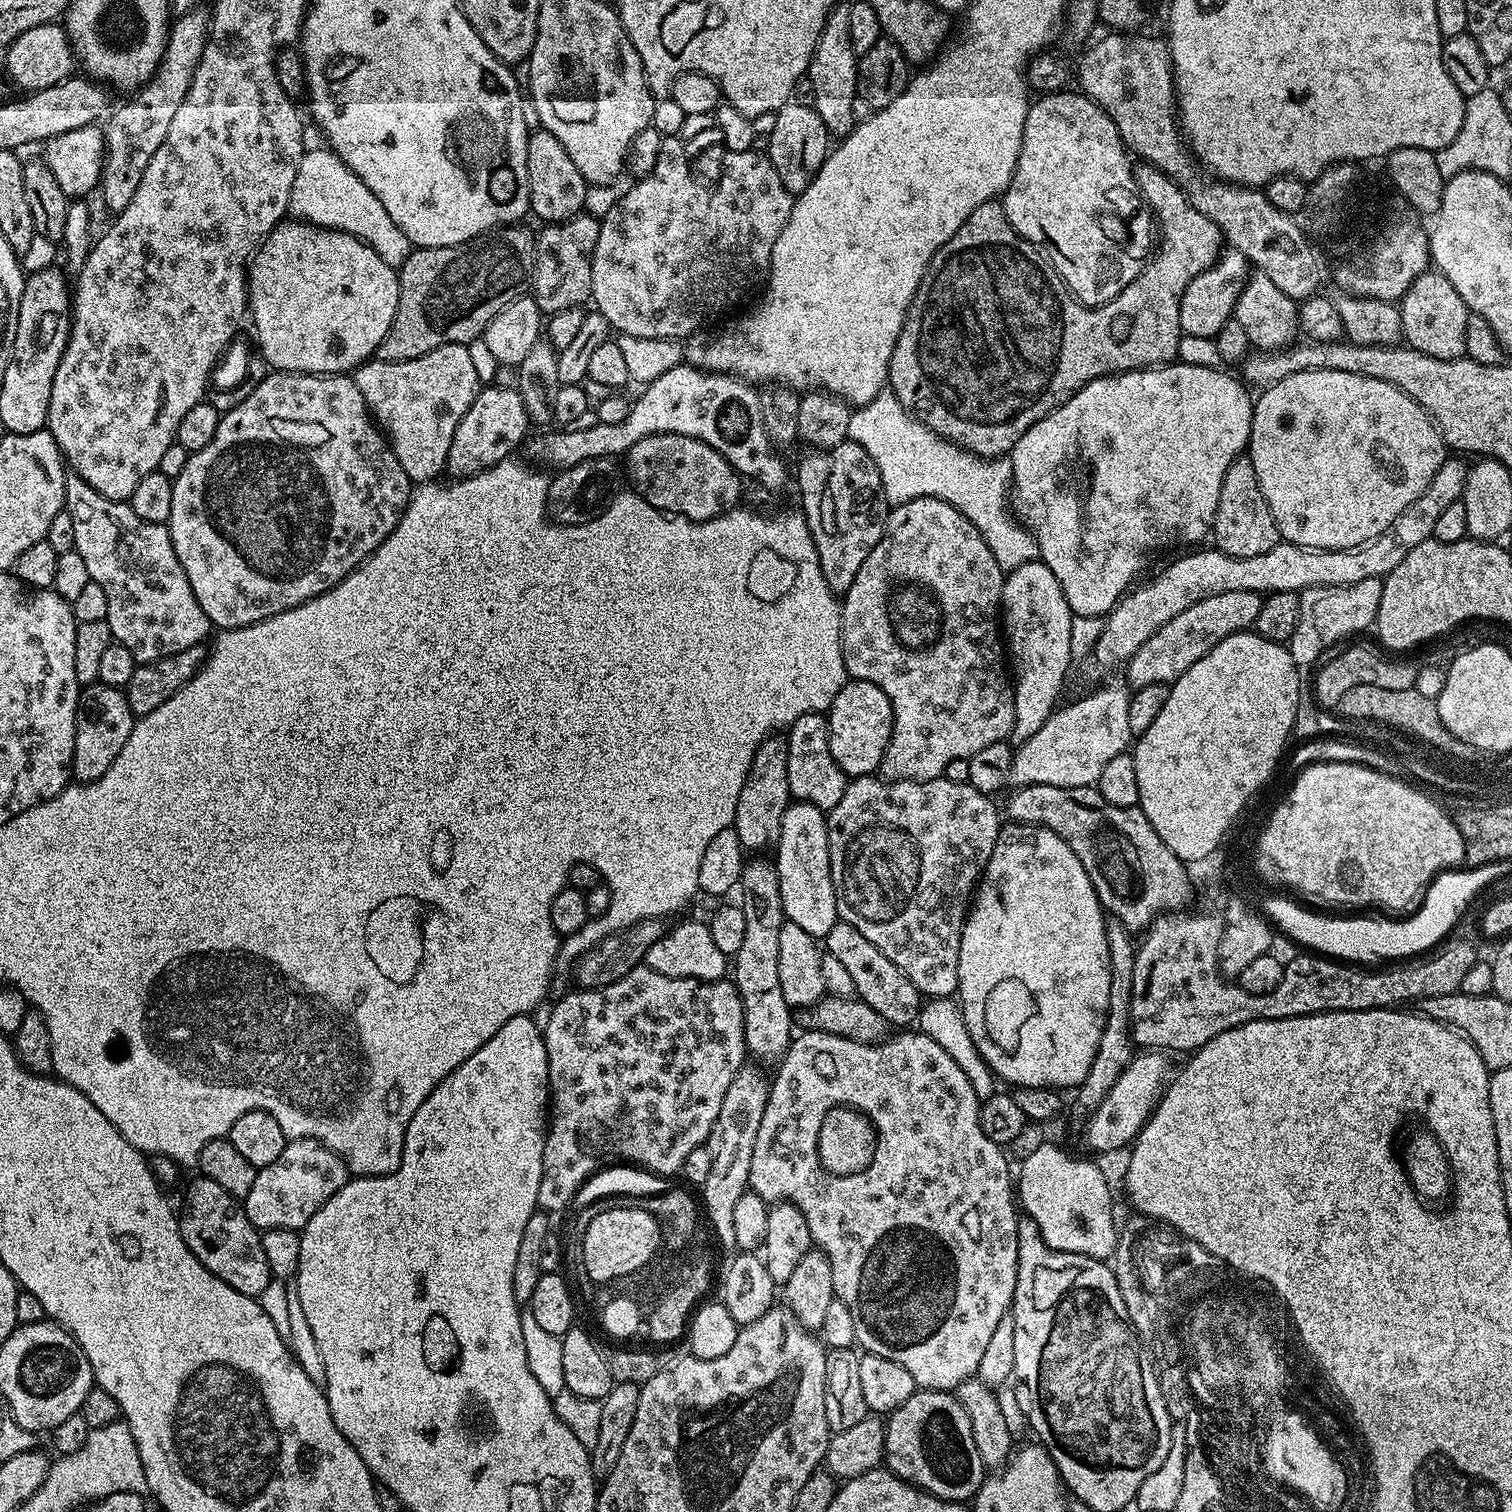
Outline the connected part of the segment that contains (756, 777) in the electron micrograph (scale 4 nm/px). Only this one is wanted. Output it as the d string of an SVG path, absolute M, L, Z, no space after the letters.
M769 738L763 740L754 754L754 762L750 762L750 770L746 782L742 786L742 794L738 794L738 810L734 814L734 827L740 844L745 853L764 854L767 850L775 849L780 831L782 830L782 814L786 814L789 803L792 800L790 794L790 778L786 778L786 754L788 742L784 738Z

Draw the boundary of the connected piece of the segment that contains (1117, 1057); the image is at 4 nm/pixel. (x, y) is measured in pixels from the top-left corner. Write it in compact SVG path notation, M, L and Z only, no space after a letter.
M1108 918L1105 919L1106 946L1110 950L1110 994L1108 995L1108 1017L1102 1030L1102 1038L1098 1042L1098 1054L1094 1054L1094 1062L1090 1066L1090 1074L1078 1086L1075 1093L1076 1100L1087 1110L1095 1110L1110 1094L1114 1082L1126 1070L1134 1055L1132 1042L1132 1015L1130 1002L1132 1001L1132 983L1134 982L1134 958L1137 945L1134 943L1133 933L1128 931L1122 922Z

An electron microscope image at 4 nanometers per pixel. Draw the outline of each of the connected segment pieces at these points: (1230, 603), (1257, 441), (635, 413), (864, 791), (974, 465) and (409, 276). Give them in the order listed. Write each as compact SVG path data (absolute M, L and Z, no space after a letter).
M1230 590L1226 594L1214 594L1214 598L1206 598L1190 606L1190 610L1182 610L1178 618L1170 618L1170 622L1166 622L1162 630L1142 642L1142 646L1138 646L1136 653L1128 660L1127 687L1135 690L1155 684L1171 685L1182 674L1186 674L1186 670L1190 670L1194 662L1214 650L1214 646L1218 646L1222 638L1230 638L1230 634L1235 632L1249 631L1258 618L1261 599L1259 592Z
M1306 370L1298 374L1290 374L1282 378L1282 382L1274 382L1263 389L1255 397L1252 406L1252 425L1246 454L1254 462L1254 474L1258 474L1258 486L1270 506L1270 514L1280 531L1281 541L1298 546L1311 548L1358 548L1362 544L1370 543L1378 534L1386 530L1430 486L1430 478L1438 474L1446 459L1446 445L1430 414L1410 394L1406 394L1398 386L1390 382L1382 382L1378 378L1366 378L1358 374L1346 374L1342 370Z
M681 362L646 385L644 393L636 401L631 401L622 422L613 425L592 422L556 430L560 432L541 431L544 432L541 436L533 435L527 441L527 459L544 470L563 470L587 460L623 457L634 442L650 434L669 432L706 442L718 450L718 454L722 454L741 477L748 479L749 476L754 483L776 492L787 480L789 483L790 468L788 472L783 458L776 453L779 452L777 445L772 443L768 427L762 420L760 392L752 388L755 387L747 380L739 380L724 372L706 372L703 368L693 368L691 364Z
M879 775L857 776L849 779L846 790L842 794L838 806L834 806L827 813L828 821L828 849L830 850L830 870L832 871L832 881L834 882L834 890L836 891L836 915L841 921L850 926L854 926L854 930L858 930L858 934L862 934L862 938L866 938L870 942L874 942L874 946L878 946L878 950L882 950L882 954L886 954L886 958L890 958L890 962L894 962L894 966L898 966L898 970L902 970L902 974L906 974L906 978L910 978L910 982L914 982L914 986L920 993L928 998L952 998L957 995L960 983L958 982L958 950L962 942L962 930L964 922L968 919L968 909L972 902L972 897L976 890L976 885L981 876L984 875L984 867L990 862L990 854L994 854L994 842L998 842L998 834L1002 827L1002 812L996 809L996 804L991 795L987 792L979 792L972 784L962 782L950 782L943 778L939 780L886 780Z
M888 390L879 392L870 403L859 405L853 411L848 439L862 446L862 450L866 450L870 458L874 458L874 466L878 466L882 490L889 505L905 504L919 496L933 496L942 502L950 502L950 506L954 506L963 516L970 518L970 522L990 546L994 558L998 558L998 566L1002 569L1011 570L1039 557L1036 539L1010 511L1011 459L976 456L973 452L950 443L926 427L915 414L904 411L902 402L898 402L898 398Z
M501 226L492 229L491 232L483 232L482 235L475 236L473 240L468 240L464 244L455 244L454 246L446 246L445 248L413 247L411 249L412 253L405 258L404 265L399 265L400 297L398 298L398 310L394 314L394 322L390 326L386 338L378 346L376 356L382 360L409 360L410 358L418 358L422 354L426 354L443 344L471 345L473 340L481 339L486 330L486 326L494 318L494 314L498 314L507 304L525 295L529 291L532 283L532 272L536 268L536 236L530 229L520 227L524 226Z

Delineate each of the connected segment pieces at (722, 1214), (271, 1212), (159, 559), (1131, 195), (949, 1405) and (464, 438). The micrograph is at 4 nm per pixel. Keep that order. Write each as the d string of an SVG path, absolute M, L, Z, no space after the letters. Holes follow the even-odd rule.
M751 1066L741 1068L739 1074L734 1078L734 1082L730 1082L730 1090L726 1090L726 1098L722 1098L722 1110L718 1110L718 1118L714 1122L712 1133L708 1136L706 1147L710 1150L712 1161L710 1162L710 1174L702 1186L702 1192L704 1192L702 1208L705 1213L708 1211L706 1220L714 1236L720 1239L722 1247L730 1250L736 1248L734 1242L734 1205L738 1203L738 1198L742 1198L744 1192L749 1191L750 1157L754 1154L754 1138L758 1138L758 1125L762 1123L762 1110L766 1110L769 1087L770 1080L767 1075L764 1077L758 1069L751 1068Z
M289 1140L270 1166L257 1168L250 1194L242 1198L246 1218L257 1230L291 1228L303 1230L314 1214L350 1179L343 1156L317 1140Z
M75 474L64 477L64 511L74 518L74 550L82 554L86 570L90 570L90 578L98 582L106 593L107 622L115 643L126 646L141 664L205 643L204 635L210 631L210 625L206 614L202 614L202 606L198 606L198 598L194 598L194 590L190 590L190 582L186 578L186 570L182 570L182 562L178 562L178 554L174 554L167 524L138 518L131 503L98 494L98 490Z
M1069 90L1050 92L1036 98L1040 100L1033 99L1031 101L1026 116L1024 134L1022 136L1022 150L1018 156L1018 162L1016 163L1016 172L1012 175L1010 186L1003 194L1002 203L1004 205L1004 213L1010 222L1010 226L1014 226L1014 230L1018 235L1029 240L1031 244L1036 245L1041 252L1047 255L1048 261L1054 266L1054 270L1058 270L1058 274L1064 279L1066 286L1071 290L1073 296L1075 296L1080 303L1086 305L1087 308L1097 308L1100 304L1105 304L1113 300L1139 272L1144 271L1144 265L1146 263L1145 257L1149 255L1150 249L1154 244L1154 216L1147 207L1141 206L1142 200L1138 195L1134 164L1133 161L1128 161L1128 159L1130 159L1130 153L1128 149L1124 147L1124 139L1118 134L1114 122L1088 96L1076 90L1073 90L1073 92L1068 91ZM1124 220L1128 220L1128 240L1120 240L1124 236Z
M918 1390L906 1398L902 1406L891 1412L884 1425L883 1463L888 1471L907 1484L921 1488L931 1496L941 1496L943 1500L971 1501L986 1479L984 1460L978 1458L978 1446L974 1446L974 1430L970 1430L970 1418L952 1392Z
M481 387L479 394L470 402L470 410L462 414L462 422L458 422L458 430L454 430L454 439L450 442L447 475L452 478L477 476L498 462L509 459L516 447L525 443L529 435L530 421L526 414L526 406L522 402L519 391L512 388Z

